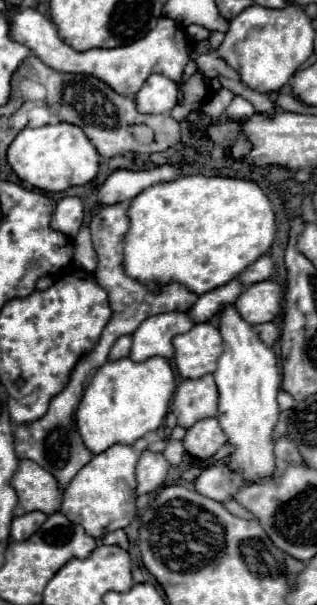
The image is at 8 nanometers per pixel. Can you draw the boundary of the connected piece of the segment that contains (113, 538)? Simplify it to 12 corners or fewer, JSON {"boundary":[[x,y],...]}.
{"boundary":[[123,530],[107,532],[101,538],[103,544],[129,546]]}

